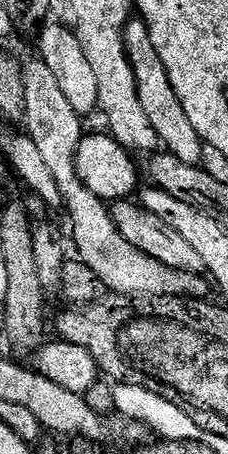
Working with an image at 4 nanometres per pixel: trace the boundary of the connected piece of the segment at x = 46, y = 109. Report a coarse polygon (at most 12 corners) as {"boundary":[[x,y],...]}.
{"boundary":[[33,54],[26,135],[71,211],[78,259],[121,296],[203,298],[208,281],[141,254],[77,174],[84,117]]}

